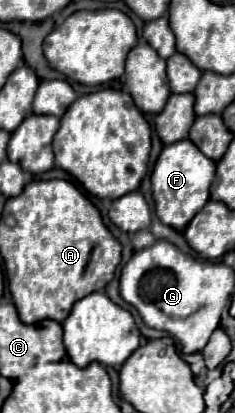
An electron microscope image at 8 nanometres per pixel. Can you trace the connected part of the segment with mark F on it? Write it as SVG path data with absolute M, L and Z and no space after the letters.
M181 140L165 146L151 174L151 190L159 220L175 228L177 232L183 232L193 220L193 216L209 200L209 188L215 178L215 172L216 163L205 158L205 154L201 154L201 150L197 150L197 146L193 146L191 140Z

